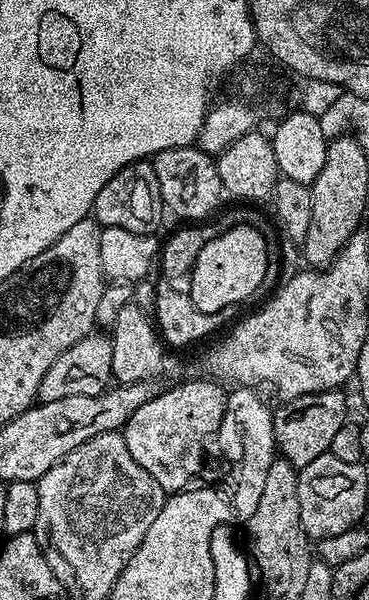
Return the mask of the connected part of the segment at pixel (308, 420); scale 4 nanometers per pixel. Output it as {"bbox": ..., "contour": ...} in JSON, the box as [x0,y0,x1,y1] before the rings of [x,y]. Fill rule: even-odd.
{"bbox":[274,389,349,470],"contour":[[[330,389],[324,393],[301,395],[292,401],[283,401],[280,409],[274,410],[275,448],[282,460],[294,465],[296,470],[301,470],[323,453],[330,453],[337,431],[341,431],[341,427],[349,421],[347,401],[341,394],[342,392]]]}

